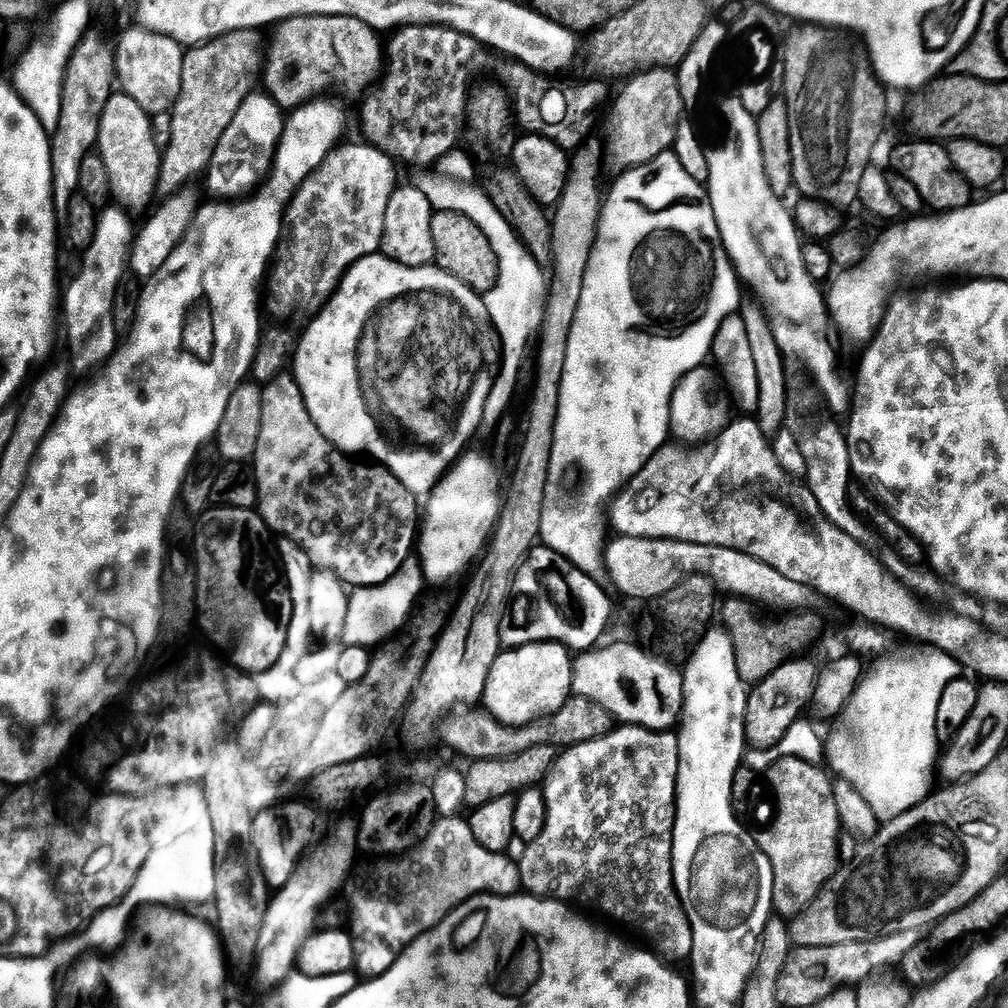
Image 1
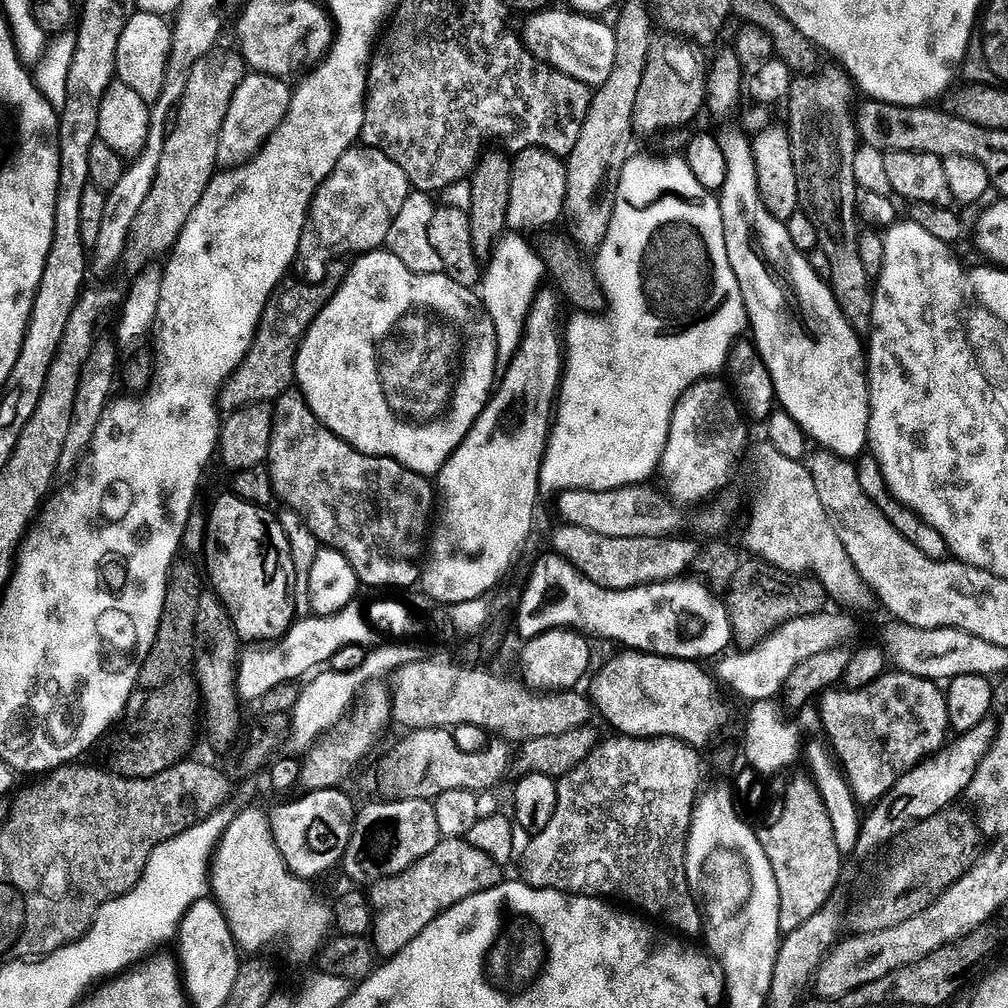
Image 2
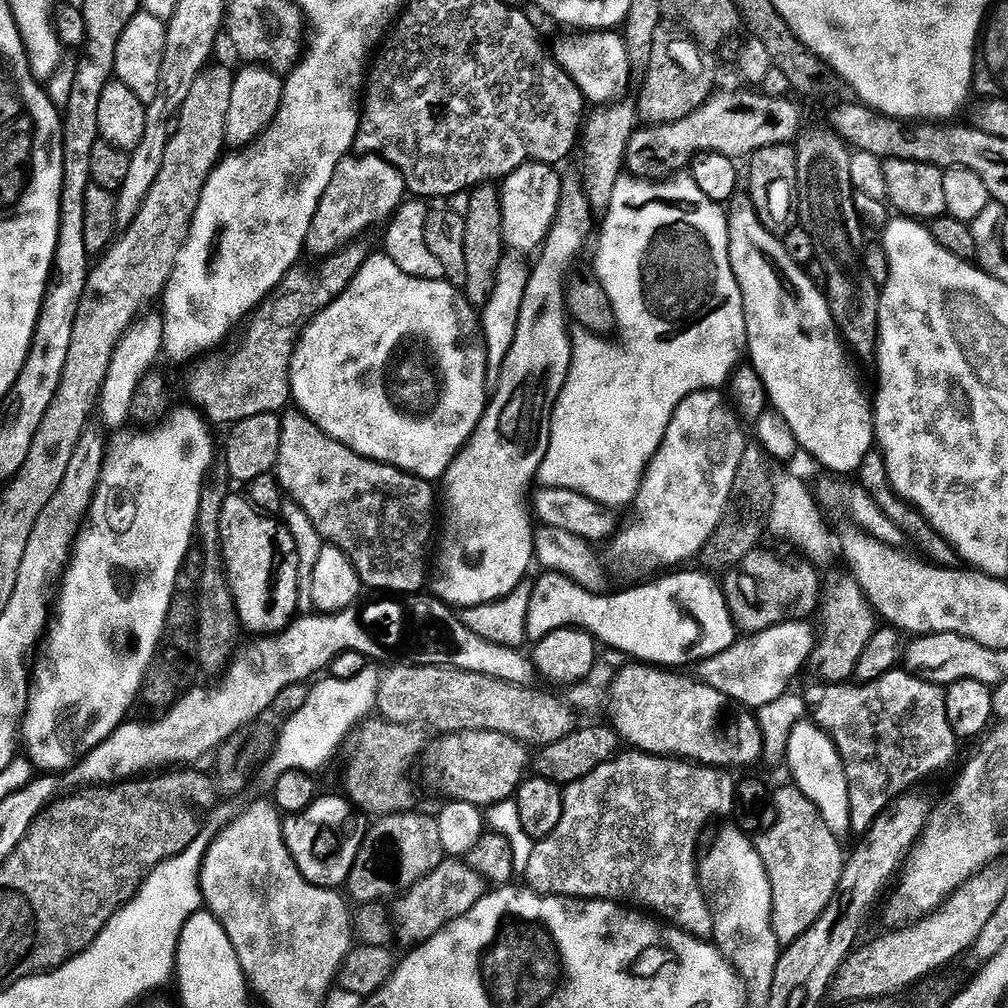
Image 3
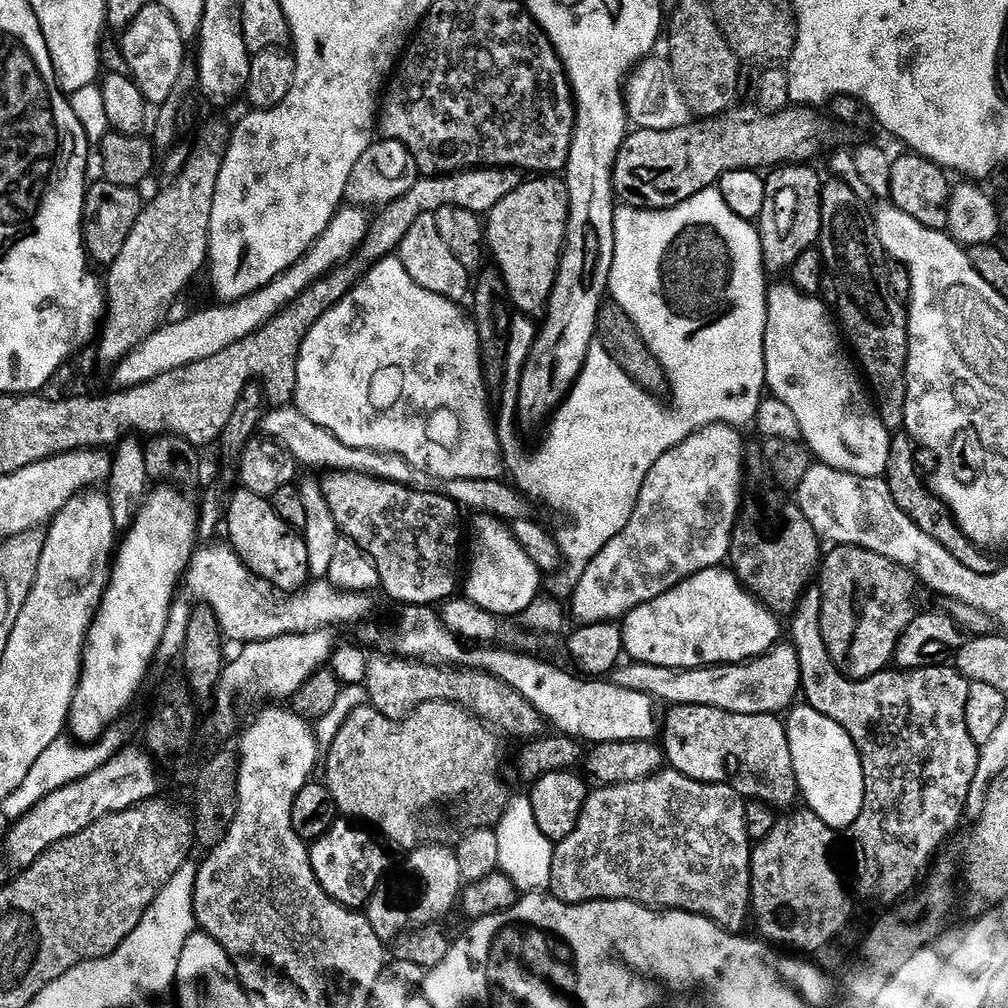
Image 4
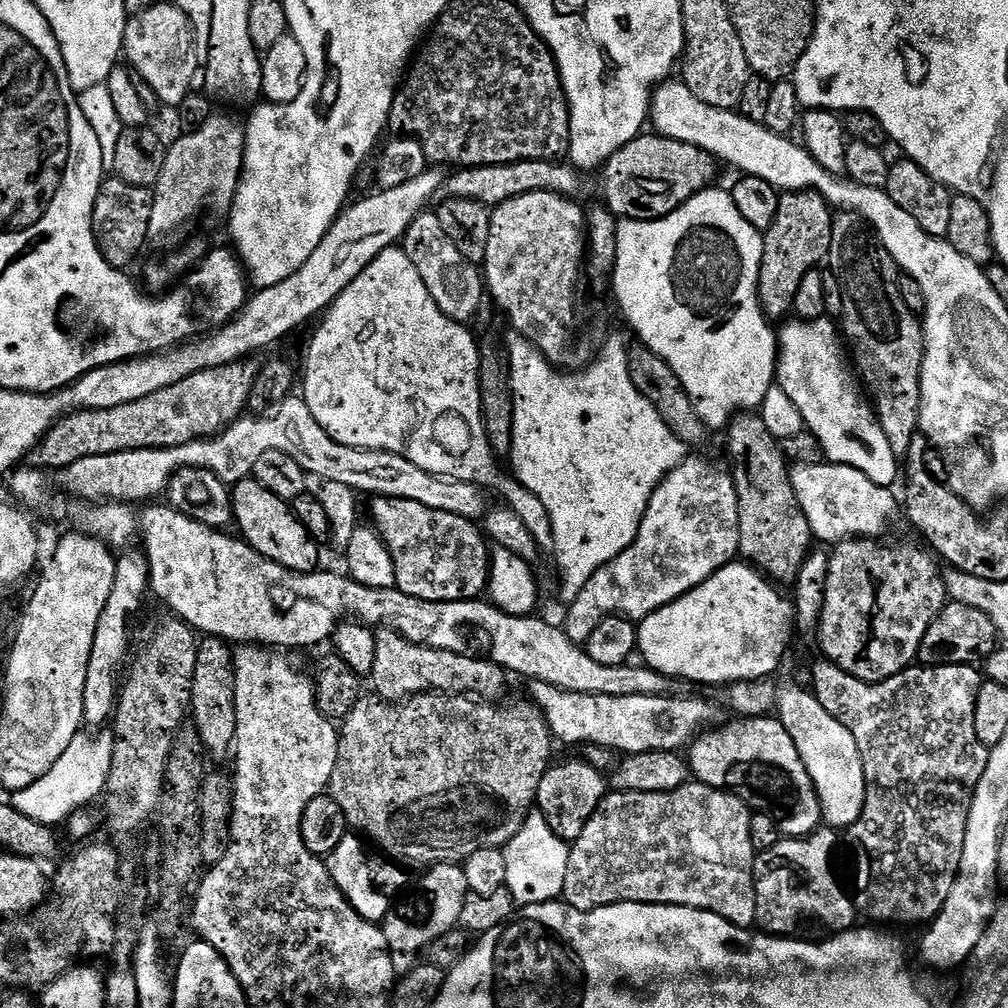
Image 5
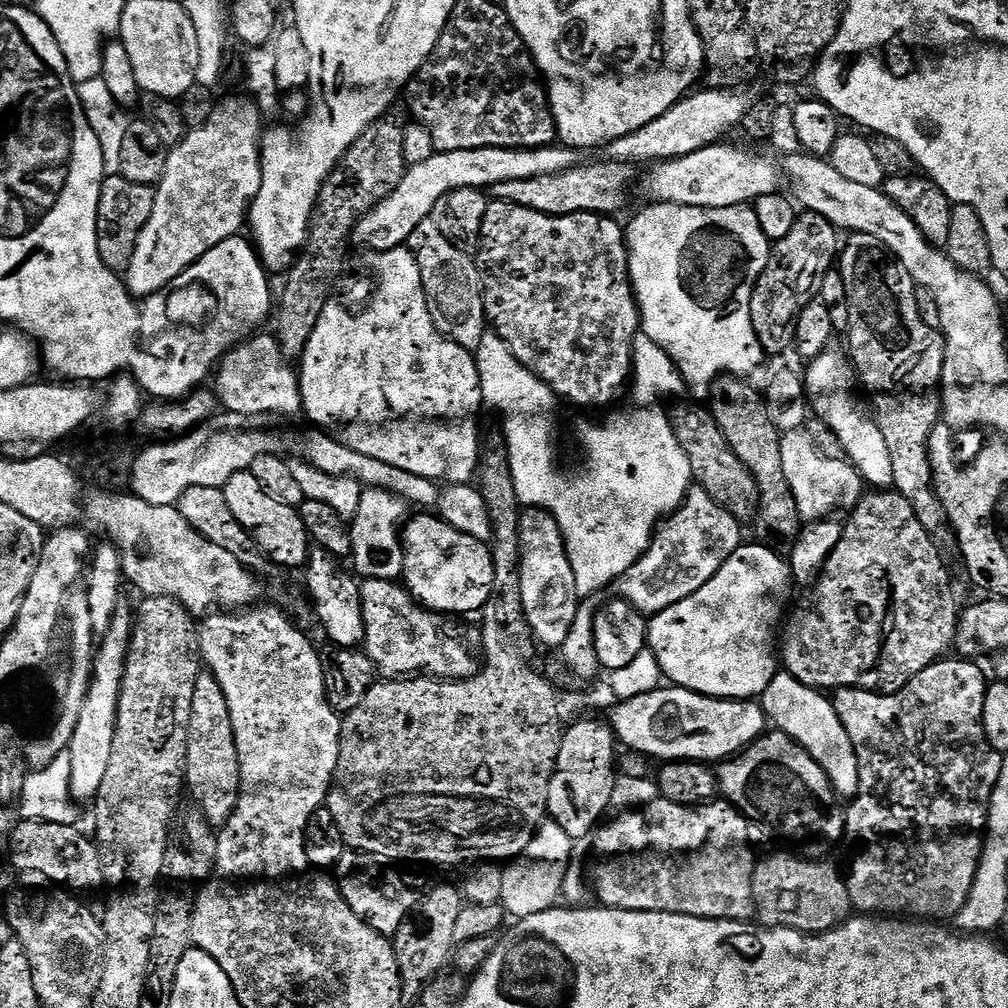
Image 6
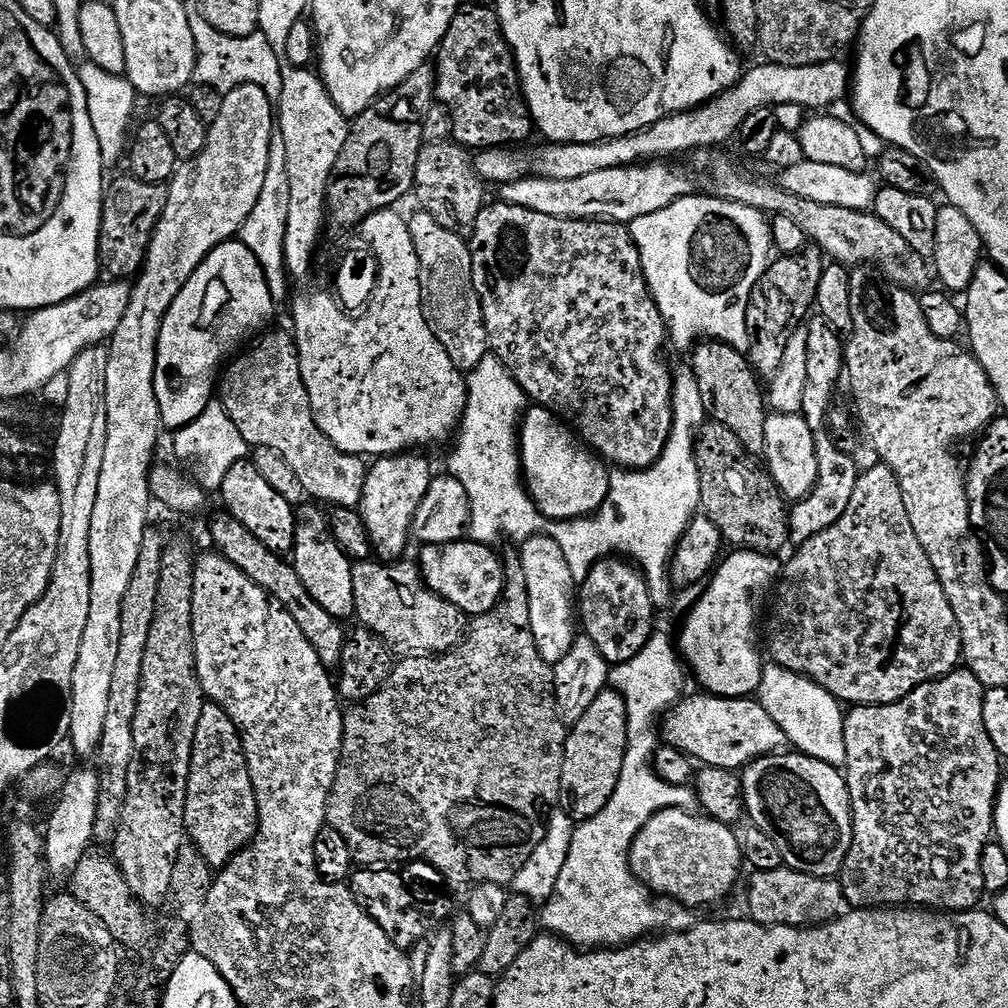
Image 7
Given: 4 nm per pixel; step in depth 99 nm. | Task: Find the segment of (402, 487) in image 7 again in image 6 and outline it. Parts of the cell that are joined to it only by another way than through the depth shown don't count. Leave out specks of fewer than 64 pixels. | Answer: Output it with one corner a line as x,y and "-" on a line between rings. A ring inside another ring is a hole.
364,488
358,502
358,514
350,522
352,530
352,555
350,563
361,572
364,580
394,580
399,581
404,574
404,541
402,525
409,515
409,505
401,496
387,492
381,488

